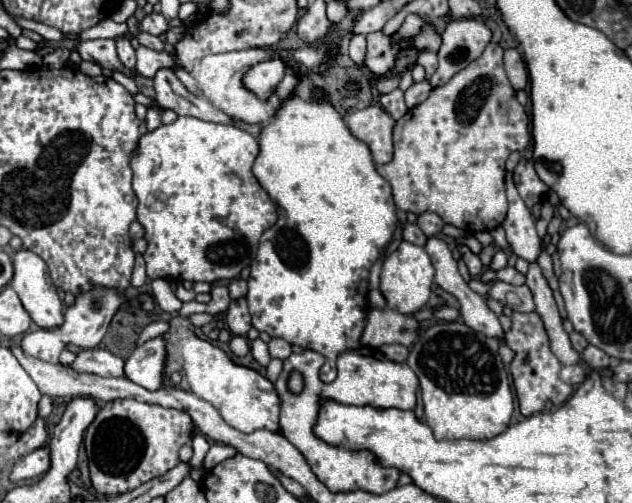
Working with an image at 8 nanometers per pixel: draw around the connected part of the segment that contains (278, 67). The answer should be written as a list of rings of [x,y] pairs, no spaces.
[[[273,57],[269,61],[261,61],[257,65],[253,65],[245,75],[243,75],[243,85],[245,89],[249,89],[251,93],[255,93],[259,99],[267,101],[271,97],[271,93],[277,89],[277,85],[281,83],[281,79],[285,77],[287,71],[295,71],[295,75],[299,79],[305,77],[305,71],[301,69],[299,63],[291,61],[283,61],[279,57]]]

